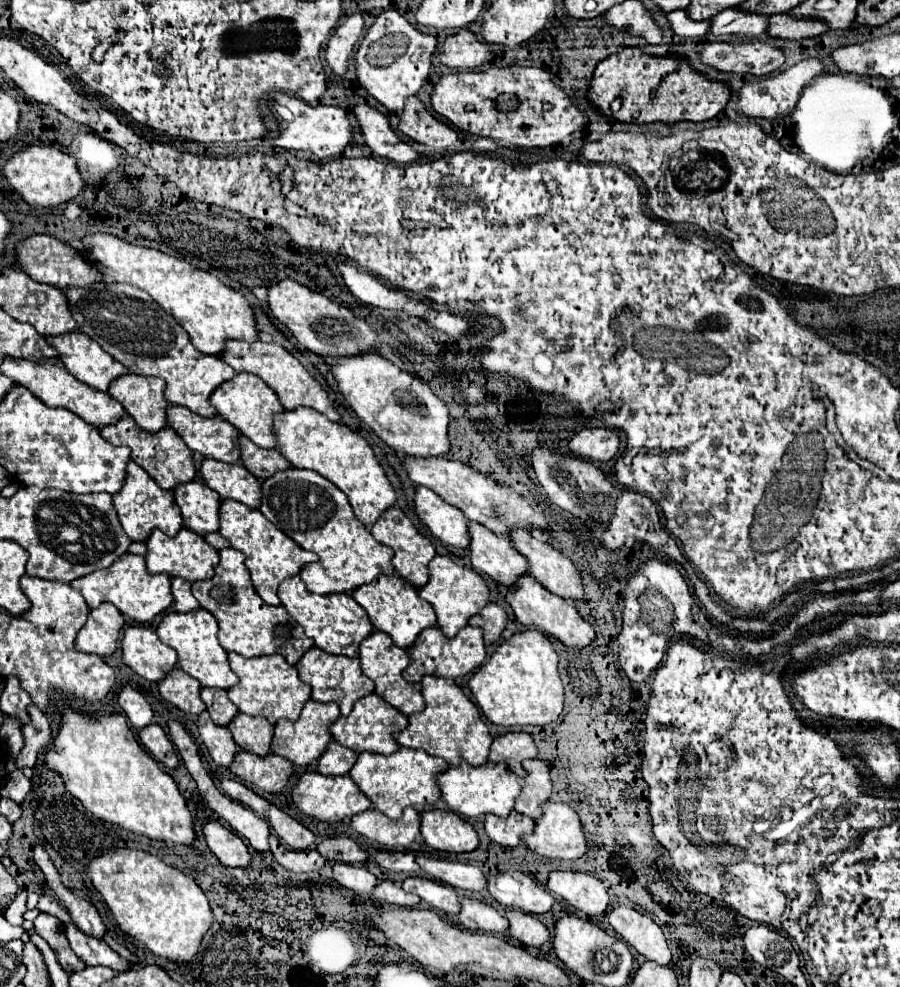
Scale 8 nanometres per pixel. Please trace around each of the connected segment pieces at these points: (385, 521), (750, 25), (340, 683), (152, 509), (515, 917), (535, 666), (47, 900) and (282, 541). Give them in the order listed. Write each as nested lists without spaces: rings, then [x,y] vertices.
[[[391,507],[391,509],[387,509],[381,517],[379,517],[379,521],[371,527],[371,533],[373,533],[373,537],[377,539],[377,541],[381,541],[383,545],[389,545],[391,549],[395,549],[395,555],[397,555],[397,559],[393,559],[393,567],[395,567],[395,571],[403,577],[403,579],[407,579],[409,583],[413,583],[415,587],[423,587],[427,581],[429,581],[429,561],[437,555],[435,553],[435,547],[433,547],[433,543],[425,537],[425,535],[421,535],[417,529],[415,529],[415,525],[413,525],[413,521],[399,509],[399,507]]]
[[[727,9],[711,19],[709,35],[715,37],[735,37],[735,39],[755,39],[767,29],[767,17],[743,17],[739,9]]]
[[[311,647],[301,661],[295,665],[299,671],[299,679],[311,685],[311,699],[319,701],[319,703],[337,703],[341,709],[341,715],[351,713],[353,703],[369,693],[373,693],[375,683],[369,677],[363,677],[363,671],[359,667],[359,659],[351,659],[351,657],[343,657],[343,655],[329,655],[317,647]]]
[[[133,461],[127,465],[127,481],[125,481],[123,489],[113,495],[113,505],[117,509],[117,515],[119,515],[119,521],[125,529],[125,533],[133,541],[147,541],[147,537],[151,535],[153,529],[161,529],[165,535],[175,537],[175,533],[179,533],[179,529],[183,527],[181,511],[175,503],[173,491],[161,489],[155,481],[151,481],[149,473]]]
[[[509,909],[505,911],[505,917],[509,921],[509,933],[513,939],[519,939],[523,945],[529,947],[541,947],[543,943],[547,943],[551,939],[547,927],[537,921],[535,917],[517,911],[517,909]]]
[[[537,629],[515,633],[501,643],[487,663],[469,681],[471,693],[483,715],[503,727],[549,725],[563,711],[563,683],[557,669],[559,657],[549,637]]]
[[[45,893],[39,897],[37,909],[43,911],[43,913],[49,913],[49,915],[53,915],[53,917],[57,917],[63,925],[73,925],[73,919],[71,919],[69,911],[67,911],[67,909],[65,909],[57,899],[53,899],[53,897],[45,895]]]
[[[231,499],[223,501],[223,505],[221,505],[221,529],[219,529],[219,533],[225,539],[229,539],[231,547],[235,547],[237,551],[241,551],[247,557],[245,565],[251,571],[253,585],[255,585],[259,597],[269,605],[279,605],[277,589],[285,579],[299,575],[299,571],[307,563],[317,561],[315,553],[305,551],[295,541],[291,541],[281,529],[277,529],[271,521],[267,521],[259,509],[251,509],[247,505],[231,501]]]

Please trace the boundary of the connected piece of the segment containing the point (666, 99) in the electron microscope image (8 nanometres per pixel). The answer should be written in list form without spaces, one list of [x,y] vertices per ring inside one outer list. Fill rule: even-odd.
[[[623,47],[603,59],[587,91],[589,103],[605,117],[621,123],[667,123],[679,121],[701,123],[713,119],[729,101],[731,93],[725,83],[707,81],[687,63],[675,63],[675,57],[649,57],[637,47]]]

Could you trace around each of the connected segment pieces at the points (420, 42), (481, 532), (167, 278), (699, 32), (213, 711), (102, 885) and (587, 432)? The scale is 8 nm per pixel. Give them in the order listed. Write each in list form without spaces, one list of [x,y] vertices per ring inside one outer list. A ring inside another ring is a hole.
[[[389,9],[385,13],[381,13],[377,17],[377,21],[371,25],[371,29],[367,31],[365,39],[361,41],[357,53],[355,53],[355,73],[357,73],[357,81],[361,83],[361,87],[371,95],[375,97],[385,109],[389,111],[395,111],[399,113],[405,105],[405,99],[415,95],[421,85],[427,81],[429,77],[429,69],[431,69],[431,55],[437,47],[437,39],[431,37],[431,35],[423,35],[421,31],[417,31],[411,23],[407,23],[407,19],[397,13],[395,9]],[[387,35],[393,35],[393,43],[389,45],[403,45],[405,49],[401,53],[395,53],[397,57],[389,63],[389,65],[371,65],[369,59],[367,59],[367,53],[369,53],[369,47],[377,41],[383,43],[383,39]]]
[[[469,523],[471,535],[471,563],[479,573],[489,575],[497,583],[507,589],[519,581],[519,577],[527,575],[529,563],[527,559],[513,547],[513,543],[505,537],[495,535],[487,527],[477,523]]]
[[[107,233],[87,235],[83,245],[87,247],[85,255],[89,261],[99,265],[99,271],[105,275],[107,283],[129,283],[145,289],[167,313],[171,313],[181,323],[199,353],[223,357],[225,343],[229,339],[251,343],[259,339],[253,305],[245,299],[243,293],[231,289],[215,275],[191,267],[183,259],[175,259],[157,249],[125,243]]]
[[[683,11],[669,13],[667,21],[669,21],[671,31],[685,39],[703,39],[707,33],[707,21],[701,21],[699,25],[695,25],[695,21],[687,21],[687,13]]]
[[[205,687],[201,691],[201,699],[207,705],[211,719],[221,727],[227,727],[231,723],[231,719],[239,713],[237,705],[229,701],[227,691],[223,691],[223,689],[207,689]]]
[[[117,849],[95,857],[87,875],[103,895],[121,931],[145,943],[155,955],[175,963],[191,961],[197,955],[203,935],[213,925],[213,913],[205,893],[191,877],[165,865],[157,855],[133,849]]]
[[[589,427],[569,441],[573,455],[587,457],[593,463],[609,461],[619,451],[619,433],[605,427]]]

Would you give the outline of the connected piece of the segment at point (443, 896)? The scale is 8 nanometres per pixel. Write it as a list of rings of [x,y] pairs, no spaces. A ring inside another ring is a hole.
[[[407,877],[401,885],[409,893],[417,893],[429,907],[439,909],[447,915],[459,913],[459,897],[457,891],[449,885],[437,883],[427,877]]]

